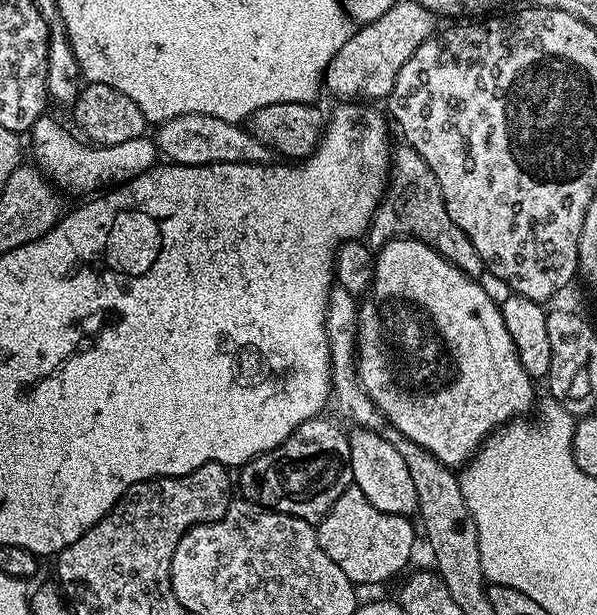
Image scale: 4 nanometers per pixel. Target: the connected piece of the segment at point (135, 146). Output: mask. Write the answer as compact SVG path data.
M45 115L38 118L30 130L33 157L31 160L36 168L65 194L68 192L96 195L138 179L138 175L150 171L157 164L158 150L151 136L129 139L126 143L93 145L69 129L59 125L51 115Z

